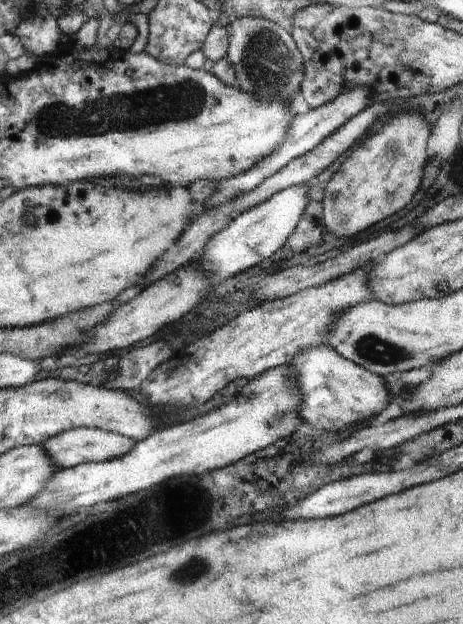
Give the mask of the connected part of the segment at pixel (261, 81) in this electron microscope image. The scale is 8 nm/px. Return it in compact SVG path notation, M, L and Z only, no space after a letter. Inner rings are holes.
M238 17L231 20L231 22L225 26L226 32L229 34L229 45L227 48L227 59L234 67L235 75L238 81L238 88L253 94L259 101L262 102L282 102L282 104L289 104L289 108L293 102L294 94L298 92L298 86L300 86L300 80L302 80L302 58L300 58L300 52L292 40L292 36L276 26L274 22L268 19L262 19L260 17Z

